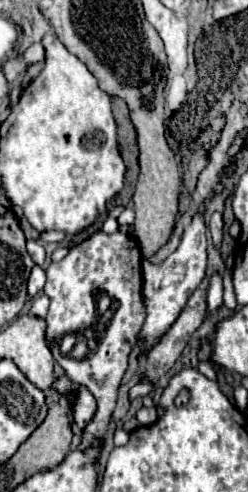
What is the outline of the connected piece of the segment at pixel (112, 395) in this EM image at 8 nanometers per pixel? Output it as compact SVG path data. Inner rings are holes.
M94 232L84 242L72 246L60 262L52 262L46 268L46 276L44 294L50 296L50 310L46 316L48 346L68 378L86 386L98 402L94 418L82 430L78 450L102 446L116 408L118 386L128 368L128 356L138 344L138 334L146 318L146 298L142 294L142 252L130 234ZM66 334L80 334L86 338L86 358L76 360L60 352L58 344Z

